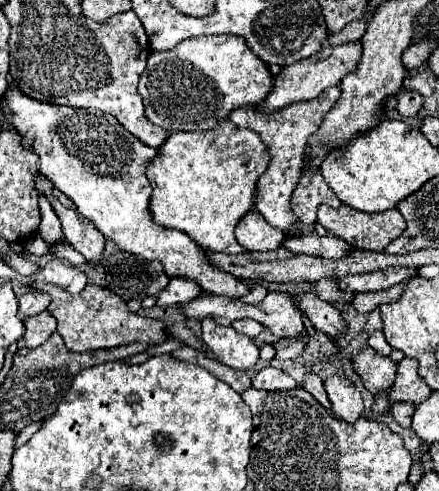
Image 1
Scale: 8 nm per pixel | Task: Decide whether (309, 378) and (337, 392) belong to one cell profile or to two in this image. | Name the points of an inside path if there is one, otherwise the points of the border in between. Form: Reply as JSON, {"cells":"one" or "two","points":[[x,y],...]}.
{"cells":"two","points":[[323,382],[324,389],[326,390],[328,399],[331,403],[331,408],[329,408],[329,410]]}

